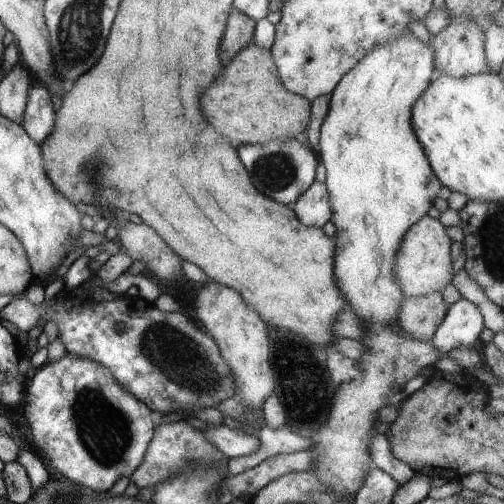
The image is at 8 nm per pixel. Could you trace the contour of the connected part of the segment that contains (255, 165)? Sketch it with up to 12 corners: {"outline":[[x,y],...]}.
{"outline":[[303,138],[240,146],[256,190],[289,207],[320,163]]}

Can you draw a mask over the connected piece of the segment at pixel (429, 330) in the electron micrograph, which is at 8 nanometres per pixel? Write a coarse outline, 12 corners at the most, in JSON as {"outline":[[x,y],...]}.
{"outline":[[439,292],[405,297],[399,326],[428,342],[448,309]]}

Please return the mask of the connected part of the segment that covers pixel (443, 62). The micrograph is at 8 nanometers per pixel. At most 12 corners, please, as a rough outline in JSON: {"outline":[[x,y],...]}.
{"outline":[[452,23],[432,39],[437,75],[488,73],[485,32]]}

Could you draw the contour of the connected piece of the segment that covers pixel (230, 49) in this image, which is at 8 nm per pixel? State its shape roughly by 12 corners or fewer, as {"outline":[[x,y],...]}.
{"outline":[[233,9],[222,35],[224,67],[253,40],[255,20]]}

